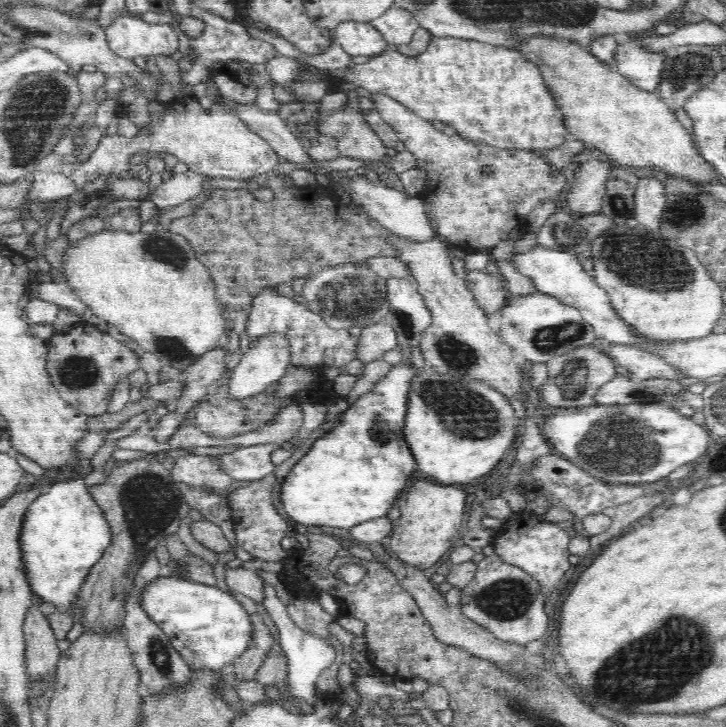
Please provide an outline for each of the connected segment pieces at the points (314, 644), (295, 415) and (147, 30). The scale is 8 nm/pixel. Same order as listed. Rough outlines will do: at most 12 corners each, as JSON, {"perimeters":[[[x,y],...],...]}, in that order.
{"perimeters":[[[270,584],[262,606],[276,625],[295,701],[312,709],[337,650],[297,628]],[[283,411],[272,424],[228,438],[204,436],[204,446],[283,444],[298,432],[303,415]],[[120,16],[105,29],[110,49],[125,59],[178,50],[178,32]]]}

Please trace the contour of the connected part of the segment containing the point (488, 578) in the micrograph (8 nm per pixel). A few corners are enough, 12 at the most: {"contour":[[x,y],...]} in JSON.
{"contour":[[498,554],[461,590],[462,614],[503,642],[545,639],[537,579]]}

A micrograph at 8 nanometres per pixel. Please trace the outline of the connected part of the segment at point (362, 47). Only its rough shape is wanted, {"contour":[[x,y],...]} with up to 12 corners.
{"contour":[[341,22],[333,36],[352,57],[387,50],[368,22]]}

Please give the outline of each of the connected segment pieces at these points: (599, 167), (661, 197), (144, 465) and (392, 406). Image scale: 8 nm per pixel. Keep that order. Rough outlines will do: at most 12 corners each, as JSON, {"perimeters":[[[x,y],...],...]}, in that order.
{"perimeters":[[[604,157],[580,164],[563,207],[601,213],[614,164]],[[642,178],[634,218],[659,232],[667,204],[664,182]],[[158,460],[90,490],[112,542],[72,603],[84,631],[123,632],[148,552],[189,504]],[[393,365],[291,468],[306,527],[390,512],[419,470],[401,432],[415,369]]]}

